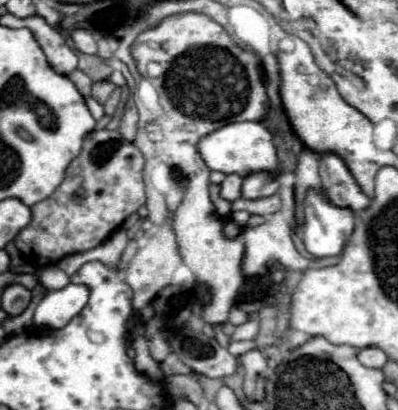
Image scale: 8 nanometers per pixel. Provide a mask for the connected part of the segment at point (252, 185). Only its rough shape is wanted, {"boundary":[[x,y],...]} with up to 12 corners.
{"boundary":[[268,174],[244,178],[242,198],[258,200],[278,192],[280,182]]}

